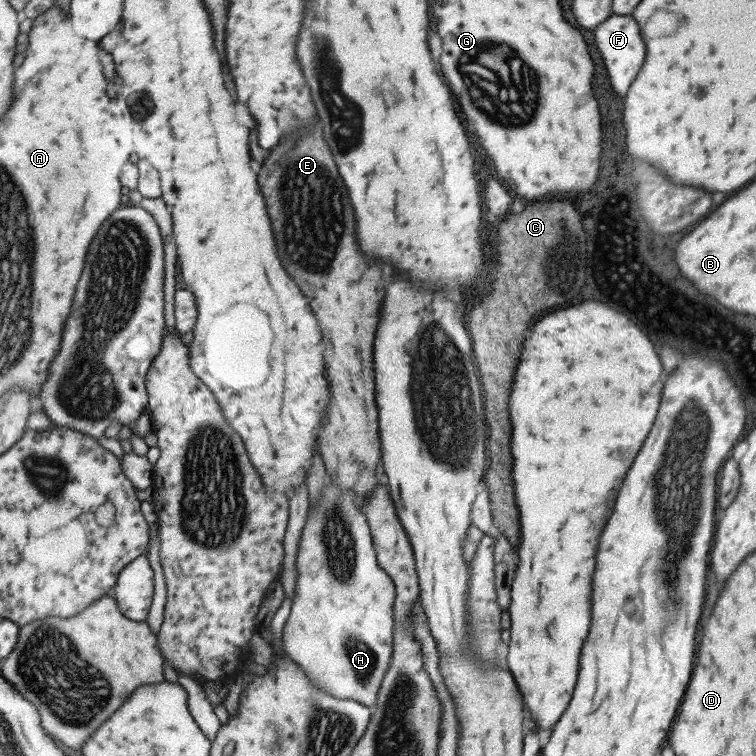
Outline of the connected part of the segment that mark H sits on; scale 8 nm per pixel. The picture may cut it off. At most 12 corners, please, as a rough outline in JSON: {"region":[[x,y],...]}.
{"region":[[352,491],[307,512],[285,654],[372,707],[394,584]]}

